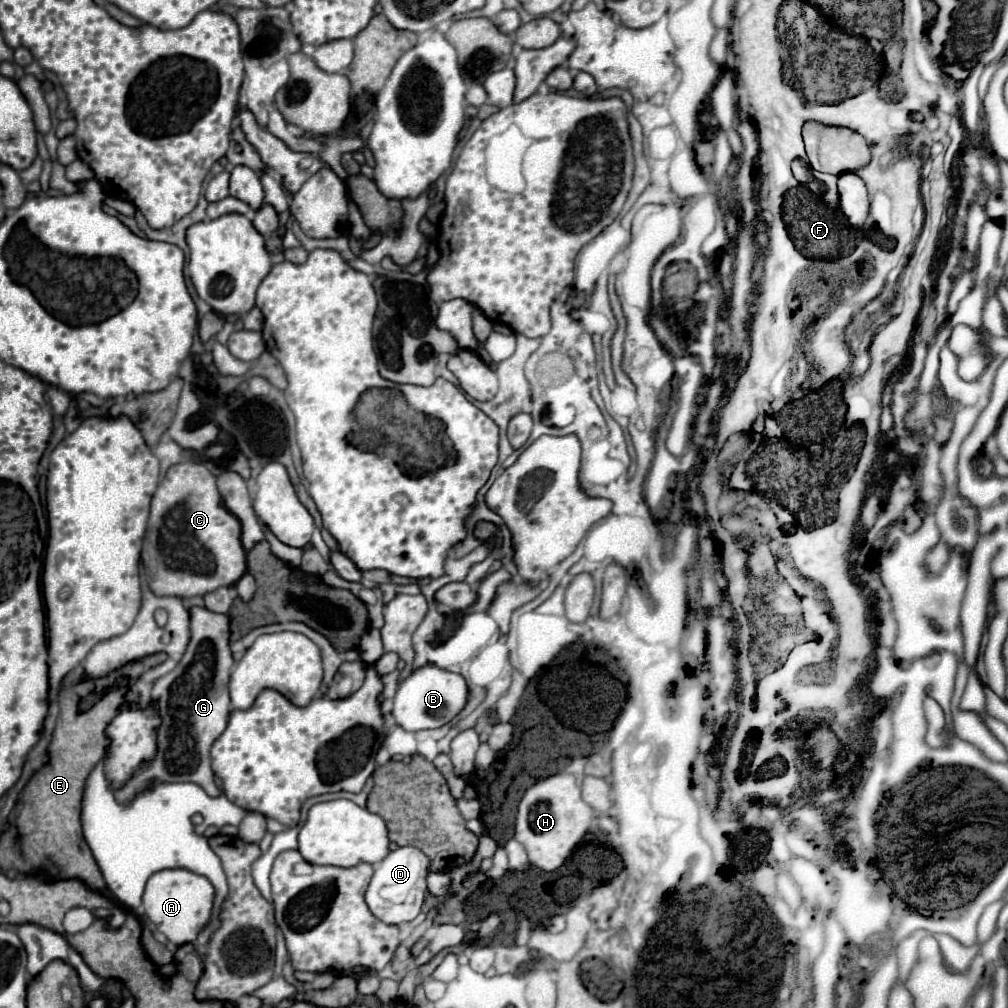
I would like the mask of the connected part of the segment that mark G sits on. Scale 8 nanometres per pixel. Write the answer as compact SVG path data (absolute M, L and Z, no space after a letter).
M192 608L190 644L178 662L178 666L166 676L158 678L152 688L152 698L160 702L162 726L158 730L158 756L150 766L142 766L124 788L116 790L116 800L134 800L146 784L158 782L194 782L206 790L208 796L220 796L220 788L214 784L214 772L210 768L210 748L214 740L226 730L230 714L230 668L234 664L228 638L228 616L216 614L206 608Z

